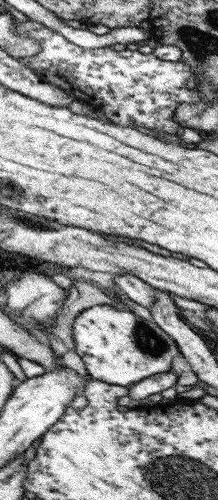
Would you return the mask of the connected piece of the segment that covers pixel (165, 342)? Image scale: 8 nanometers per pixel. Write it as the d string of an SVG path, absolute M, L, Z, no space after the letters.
M106 304L86 308L74 318L72 340L74 352L82 360L91 382L98 380L127 388L146 377L172 371L172 360L179 354L176 343L154 321L145 320L129 310L117 310Z

